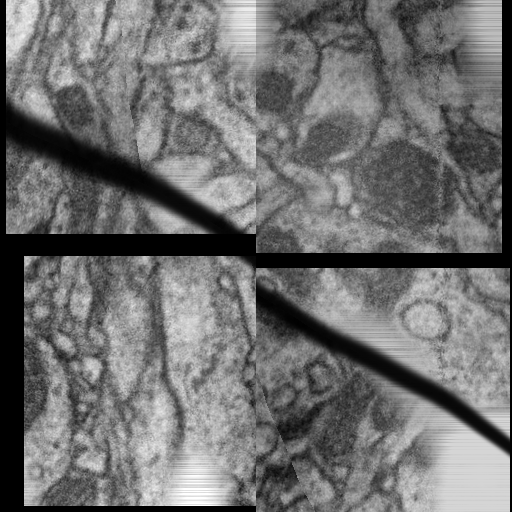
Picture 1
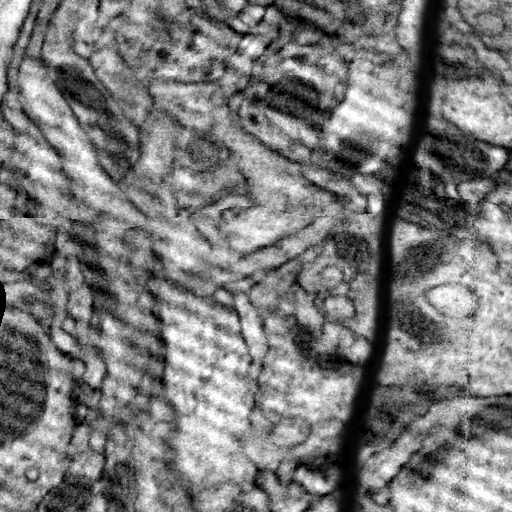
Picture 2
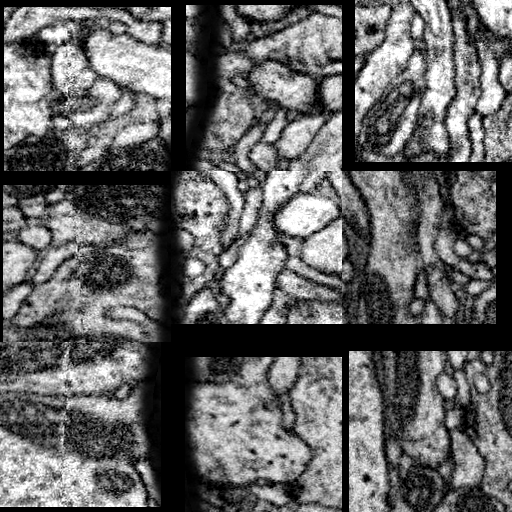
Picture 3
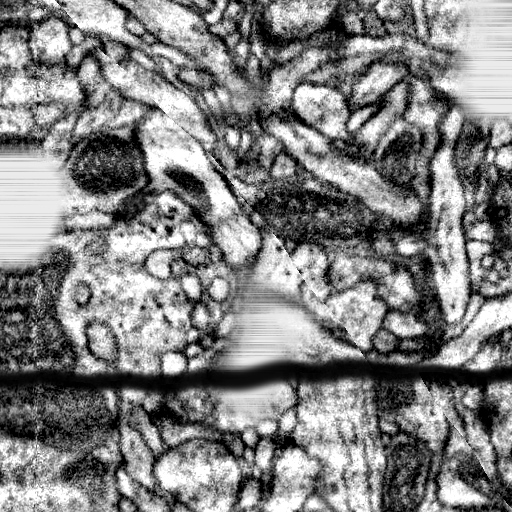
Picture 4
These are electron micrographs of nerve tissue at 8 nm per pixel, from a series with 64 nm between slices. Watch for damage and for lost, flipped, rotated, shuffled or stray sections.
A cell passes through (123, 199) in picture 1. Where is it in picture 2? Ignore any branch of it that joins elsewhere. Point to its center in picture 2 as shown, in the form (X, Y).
(141, 261)

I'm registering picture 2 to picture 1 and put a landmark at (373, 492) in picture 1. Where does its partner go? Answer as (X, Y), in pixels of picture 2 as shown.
(367, 504)

